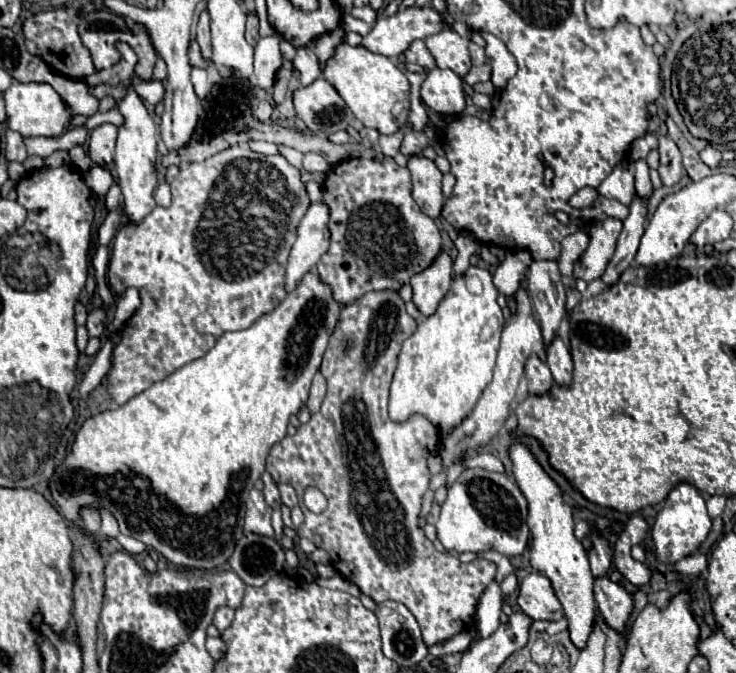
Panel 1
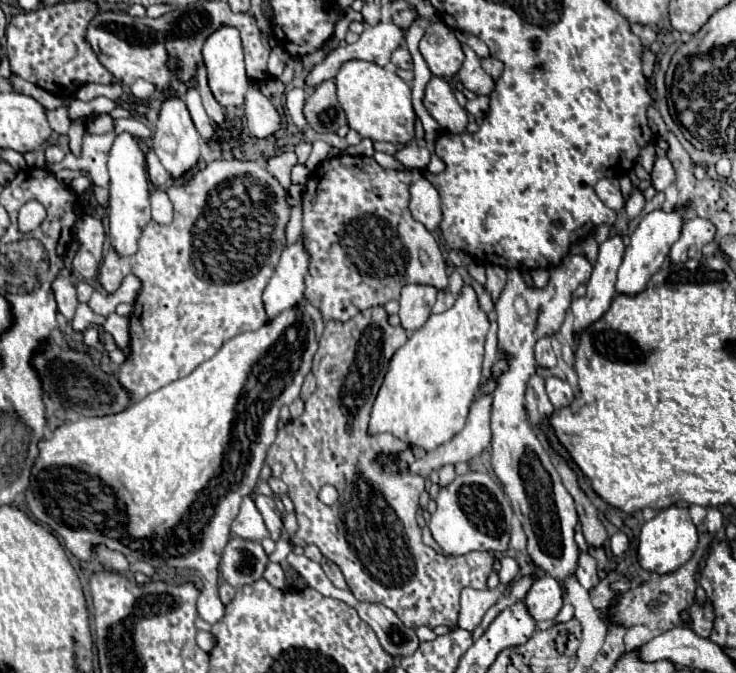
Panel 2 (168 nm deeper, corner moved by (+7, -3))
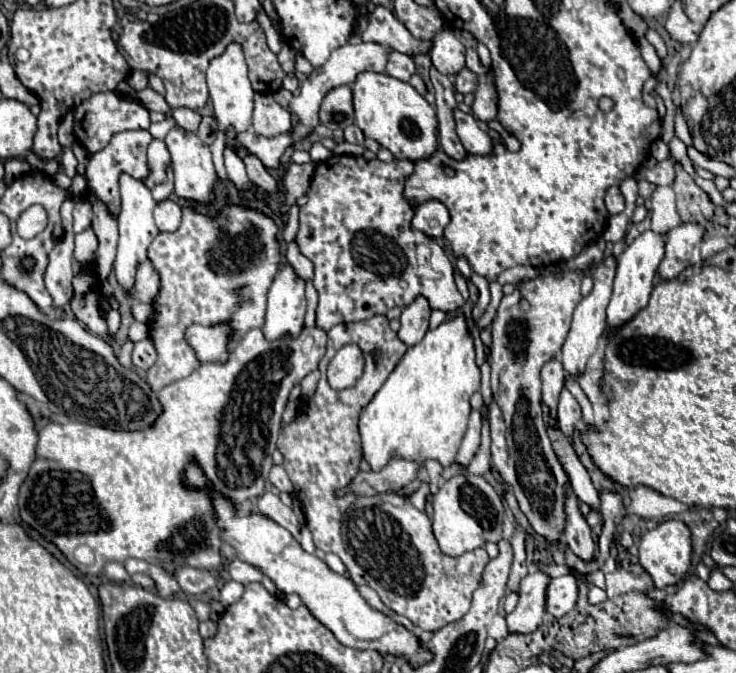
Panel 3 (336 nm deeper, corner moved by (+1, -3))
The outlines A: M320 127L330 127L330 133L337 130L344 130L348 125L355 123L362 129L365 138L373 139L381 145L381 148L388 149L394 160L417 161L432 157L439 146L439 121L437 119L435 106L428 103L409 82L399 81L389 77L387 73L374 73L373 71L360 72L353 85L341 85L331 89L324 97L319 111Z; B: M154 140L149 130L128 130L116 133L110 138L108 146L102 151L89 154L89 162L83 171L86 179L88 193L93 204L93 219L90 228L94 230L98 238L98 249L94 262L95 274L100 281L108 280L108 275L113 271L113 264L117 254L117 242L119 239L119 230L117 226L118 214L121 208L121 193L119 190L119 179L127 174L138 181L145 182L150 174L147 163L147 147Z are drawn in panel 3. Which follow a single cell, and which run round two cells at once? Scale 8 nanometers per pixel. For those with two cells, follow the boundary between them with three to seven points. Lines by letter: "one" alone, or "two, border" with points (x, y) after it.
A: two, border (351, 86), (352, 104), (355, 122)
B: two, border (90, 195), (93, 194), (115, 218)

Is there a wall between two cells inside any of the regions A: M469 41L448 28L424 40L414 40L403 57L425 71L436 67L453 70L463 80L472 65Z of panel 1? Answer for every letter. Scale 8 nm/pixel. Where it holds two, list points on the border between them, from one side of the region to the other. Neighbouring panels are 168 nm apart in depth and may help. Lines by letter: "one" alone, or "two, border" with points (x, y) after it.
A: two, border (424, 40), (424, 45), (436, 66)

